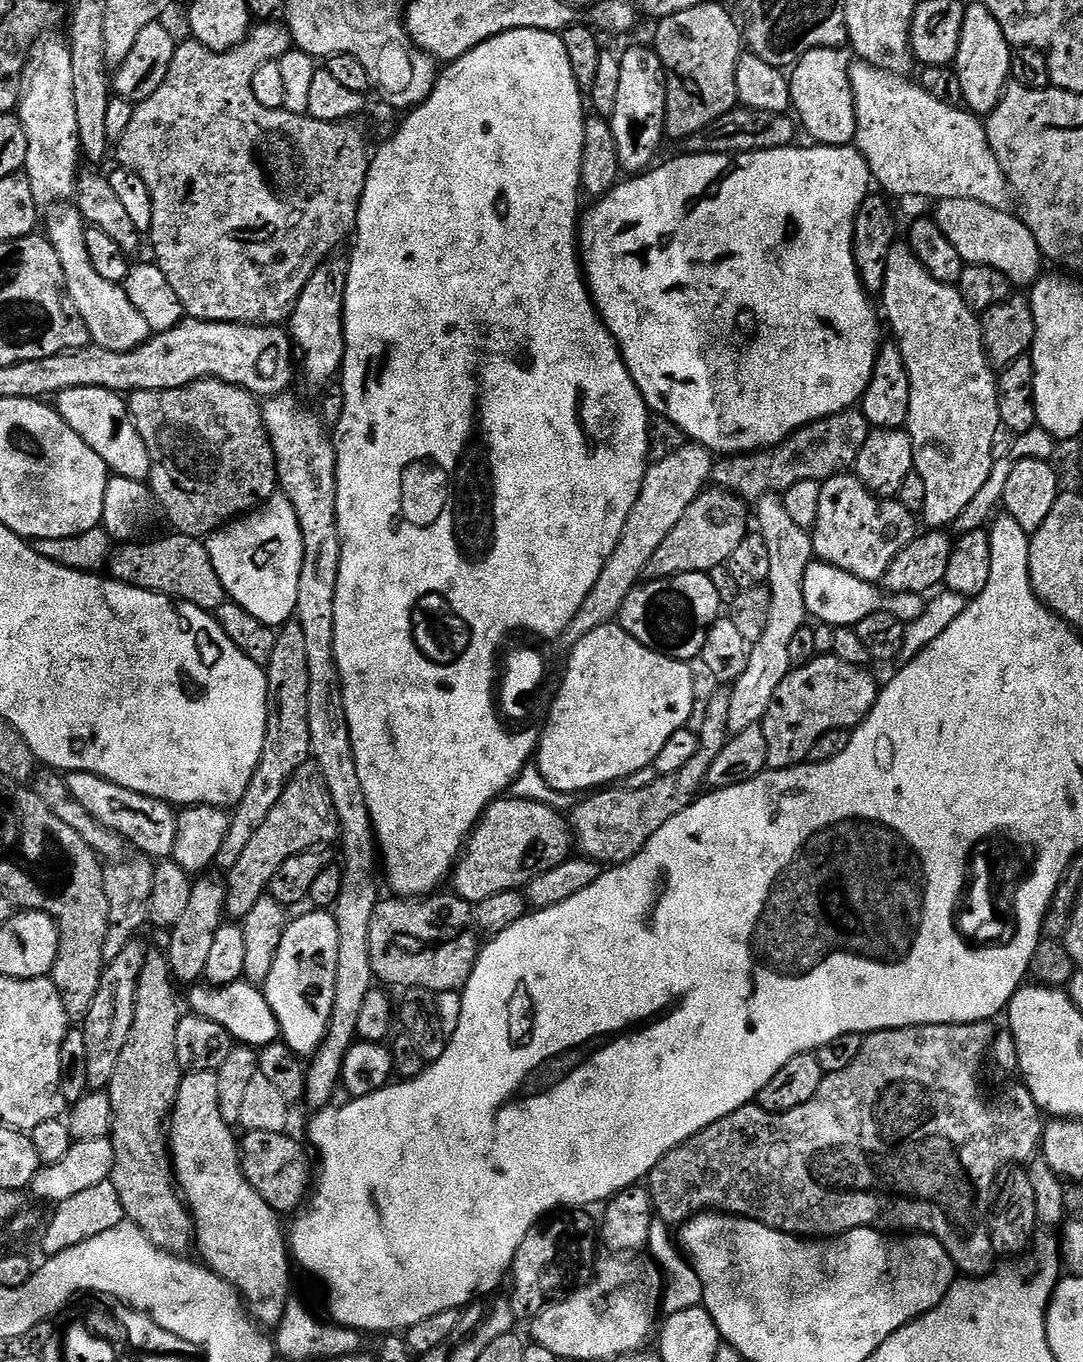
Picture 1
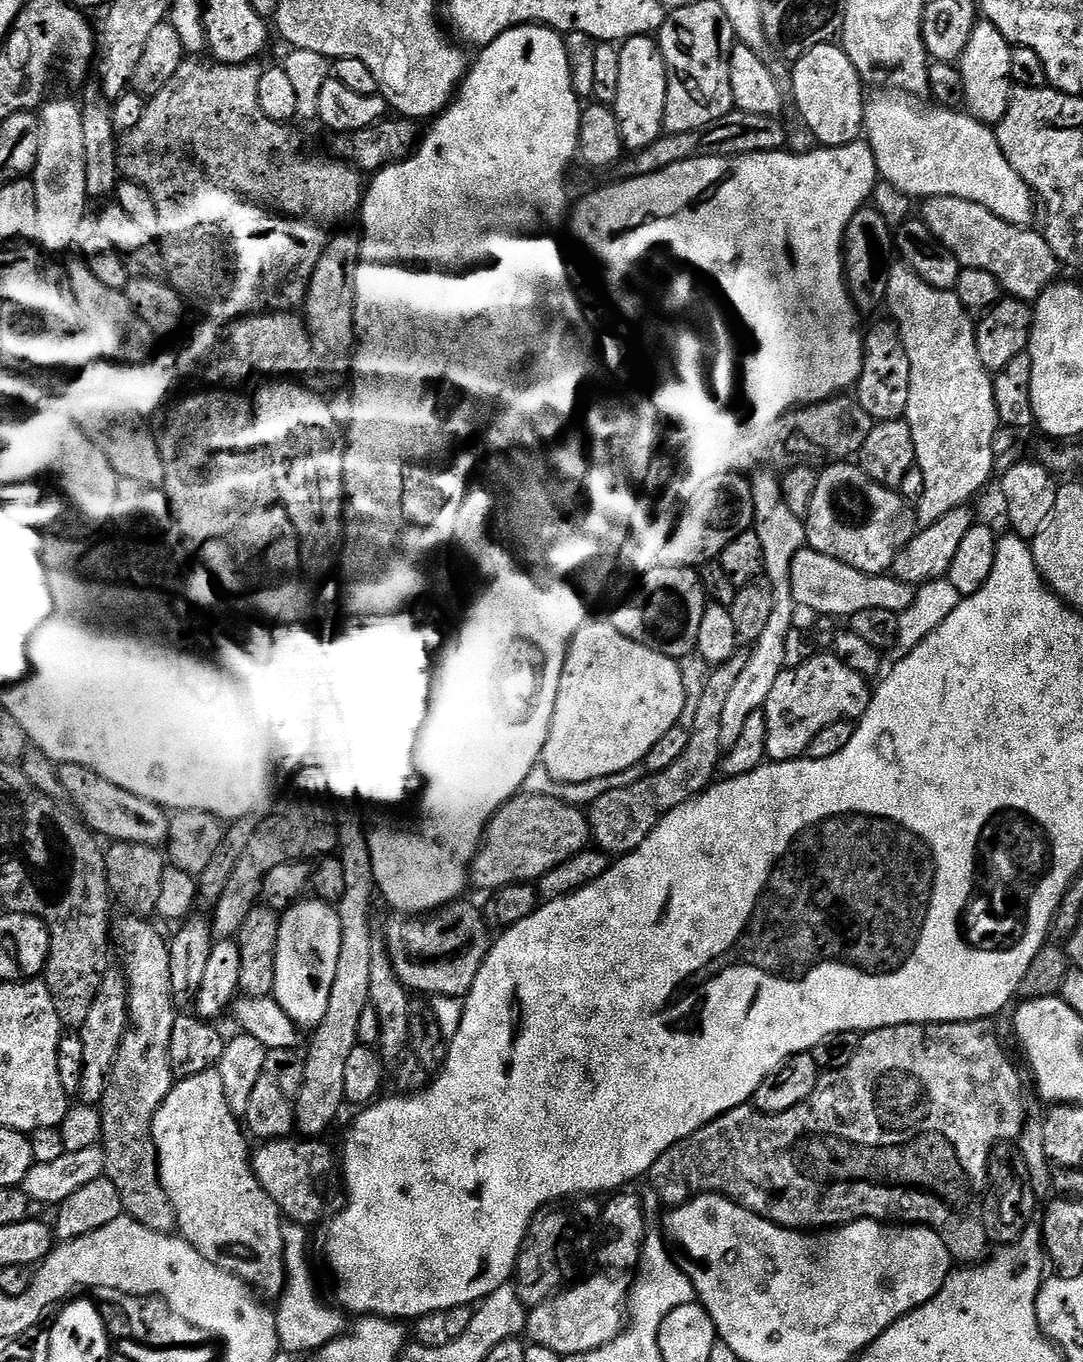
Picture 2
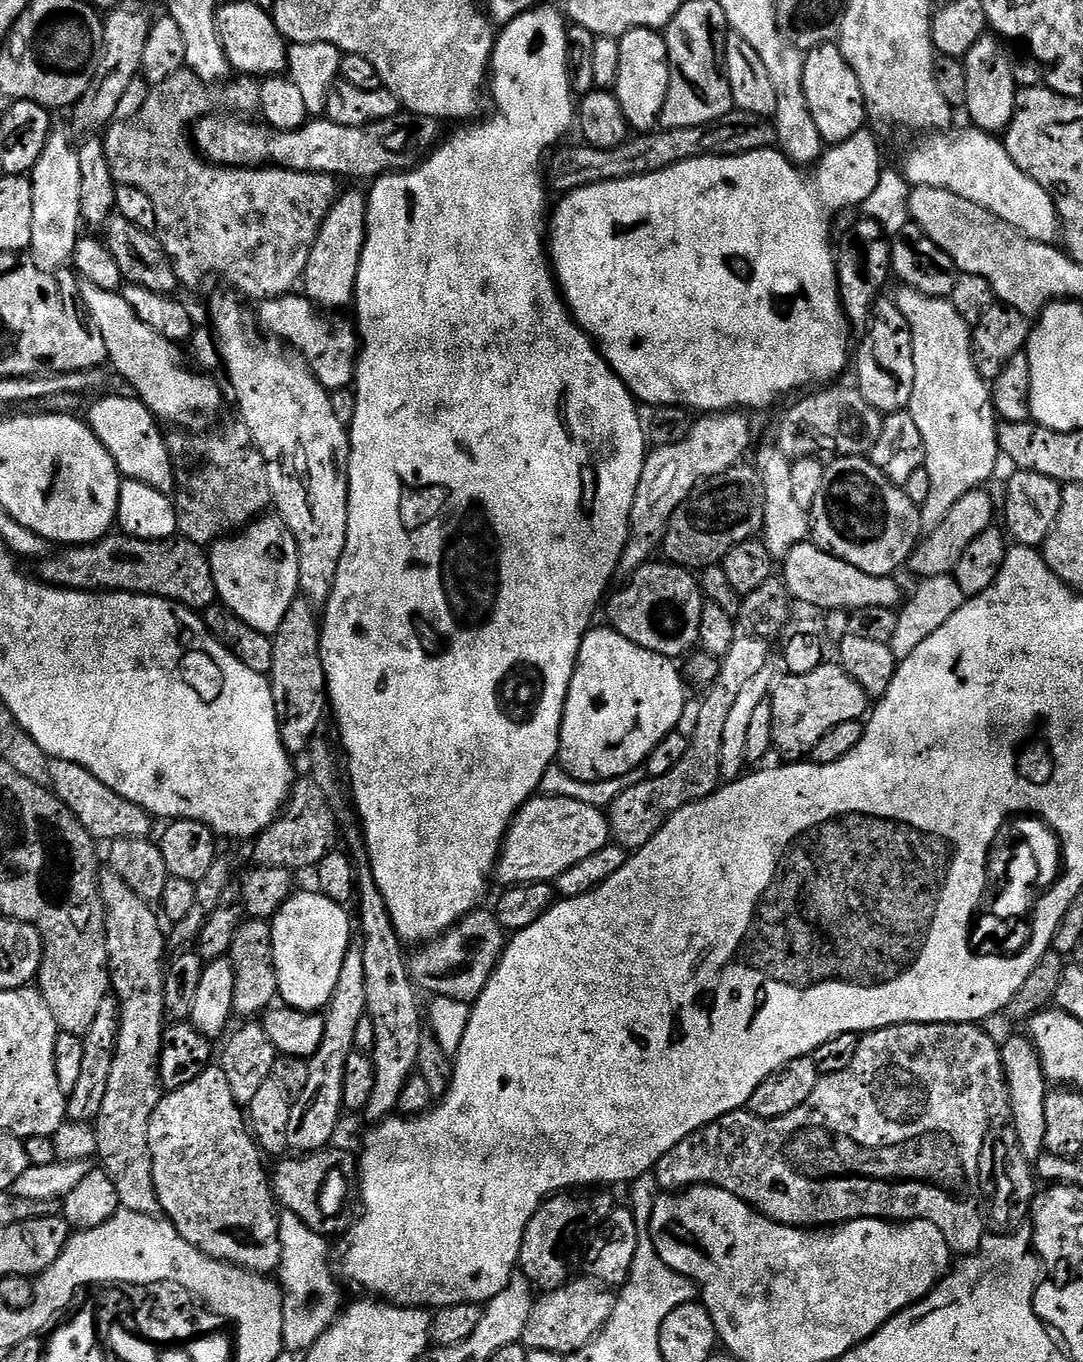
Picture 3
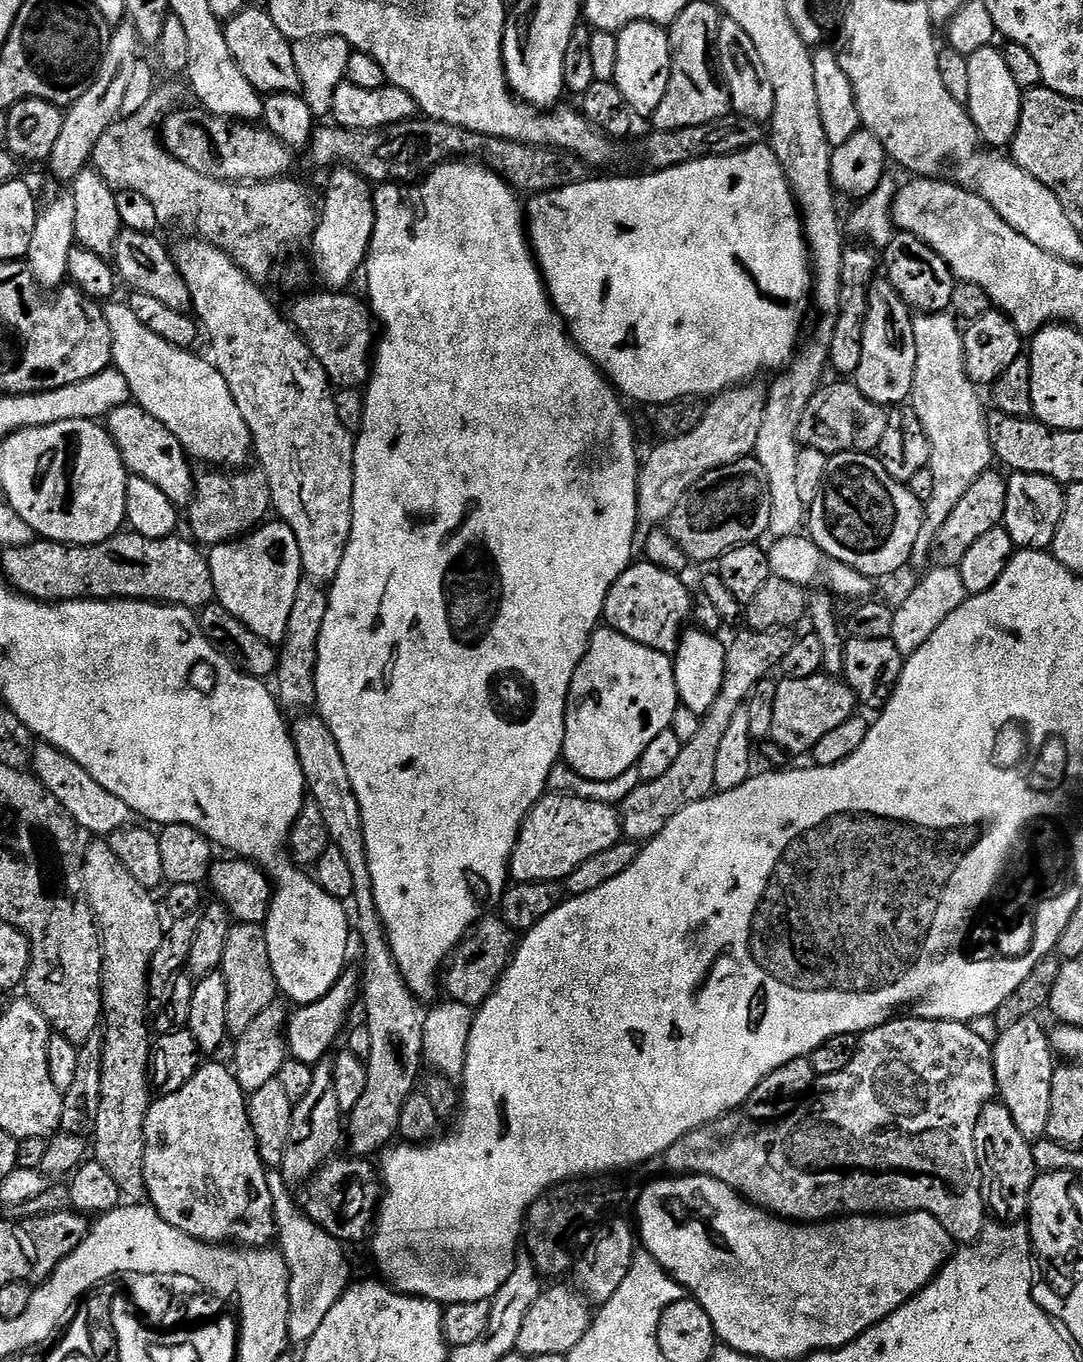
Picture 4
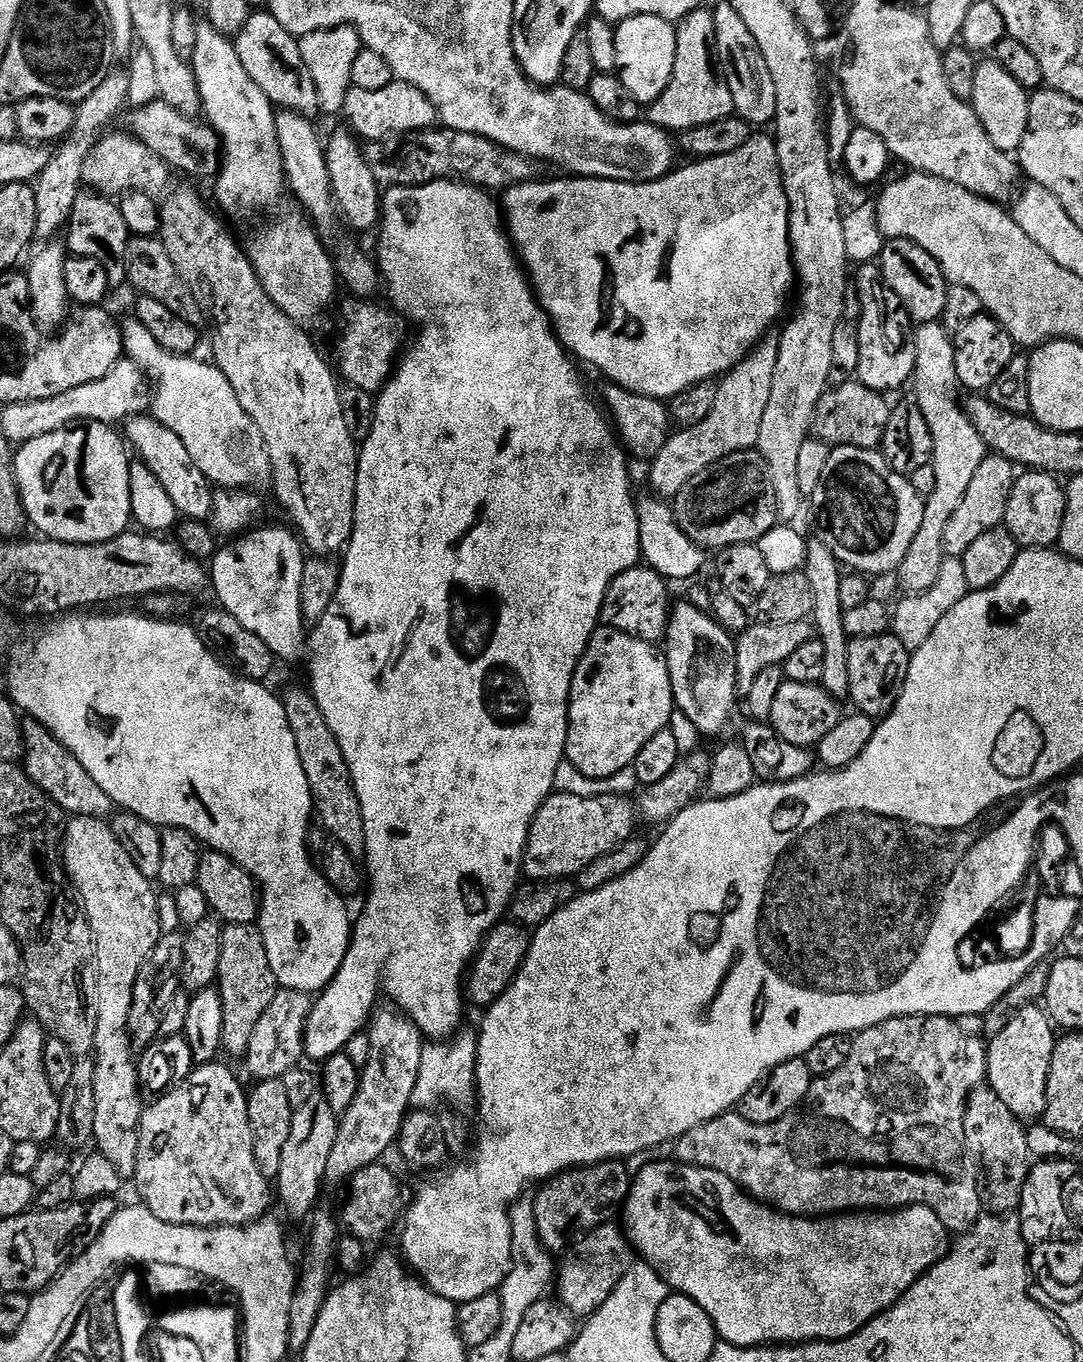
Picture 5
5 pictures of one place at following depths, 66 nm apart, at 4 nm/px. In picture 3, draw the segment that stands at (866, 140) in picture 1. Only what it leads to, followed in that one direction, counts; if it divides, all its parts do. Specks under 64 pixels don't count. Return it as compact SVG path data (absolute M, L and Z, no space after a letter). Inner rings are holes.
M967 127L961 132L948 130L921 139L924 141L910 149L904 160L902 173L905 179L912 188L950 190L950 194L958 194L958 198L982 206L982 210L994 214L1026 238L1055 245L1062 233L1054 198L1050 198L1034 178L1014 166L1003 139L978 127Z

